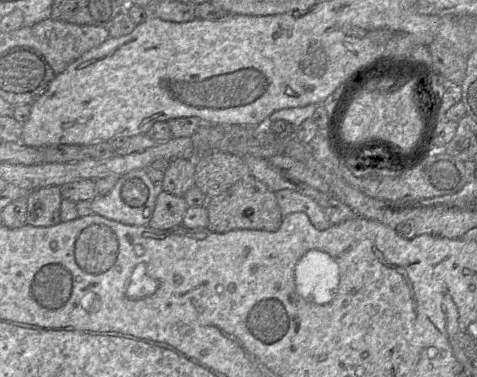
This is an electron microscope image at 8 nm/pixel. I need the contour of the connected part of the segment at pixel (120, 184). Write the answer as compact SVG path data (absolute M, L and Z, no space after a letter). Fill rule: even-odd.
M136 169L120 176L108 193L94 198L91 201L91 208L97 215L126 225L147 226L155 209L159 192L159 185L150 179L146 170Z

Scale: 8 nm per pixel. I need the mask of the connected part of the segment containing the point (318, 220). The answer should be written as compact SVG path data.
M289 189L279 190L275 195L283 218L294 212L303 212L319 230L325 230L332 225L314 199Z

